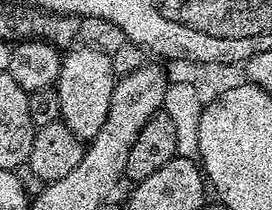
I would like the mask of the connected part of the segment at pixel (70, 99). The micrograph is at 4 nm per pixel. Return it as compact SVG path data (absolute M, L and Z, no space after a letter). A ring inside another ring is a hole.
M77 44L63 54L64 66L58 75L54 88L58 91L58 99L62 99L60 120L70 127L75 137L87 143L102 131L102 123L106 123L106 111L110 111L110 95L114 95L114 87L118 80L112 58L94 46Z

